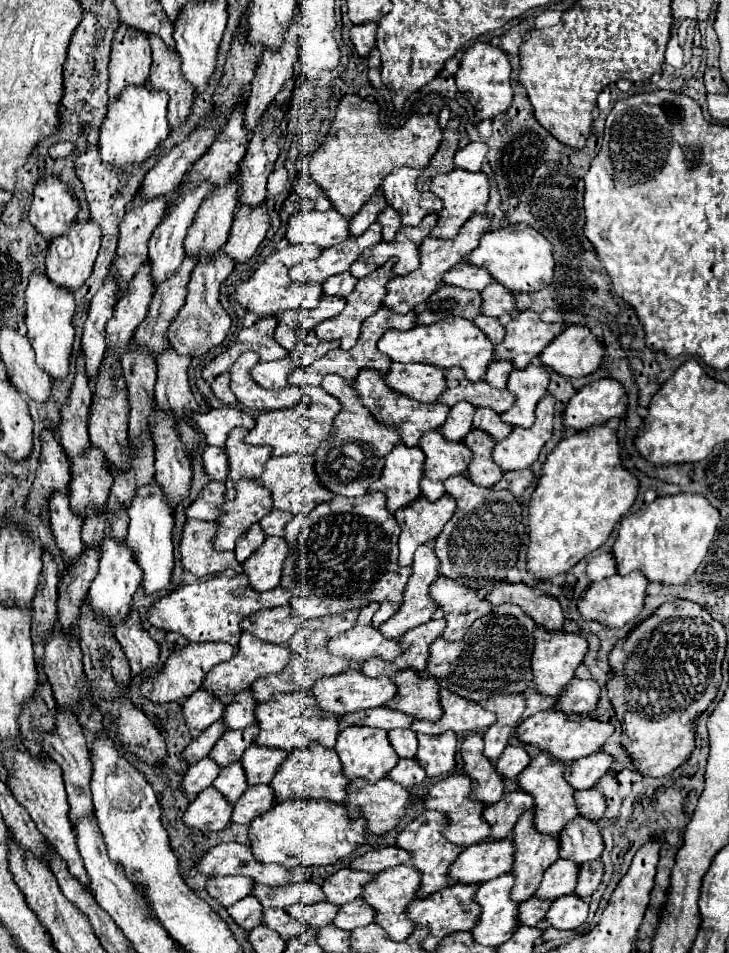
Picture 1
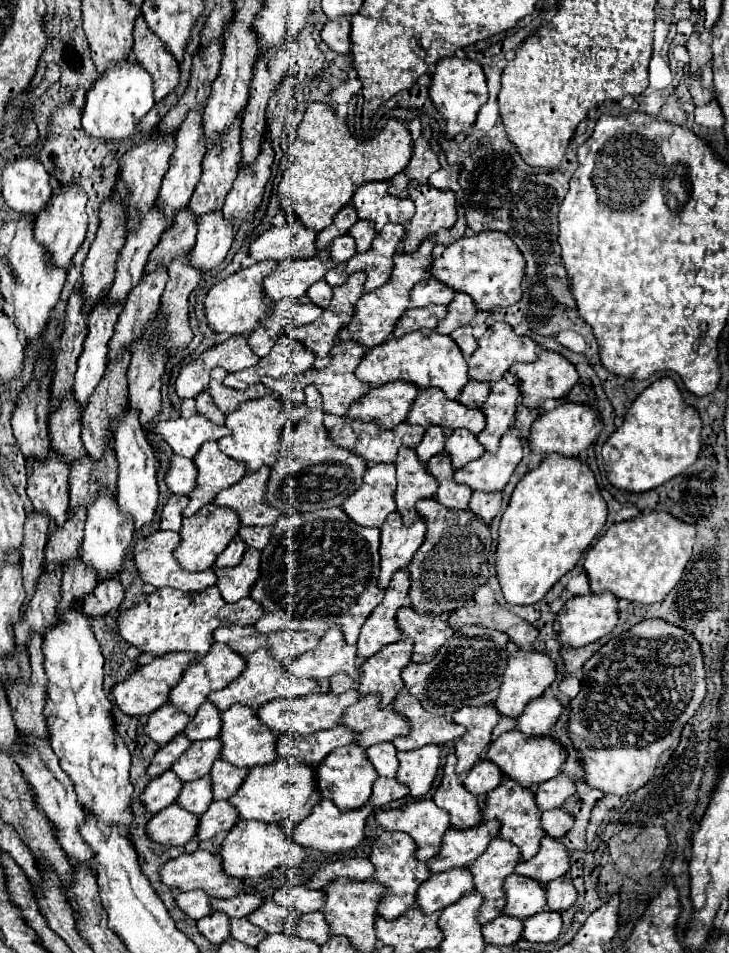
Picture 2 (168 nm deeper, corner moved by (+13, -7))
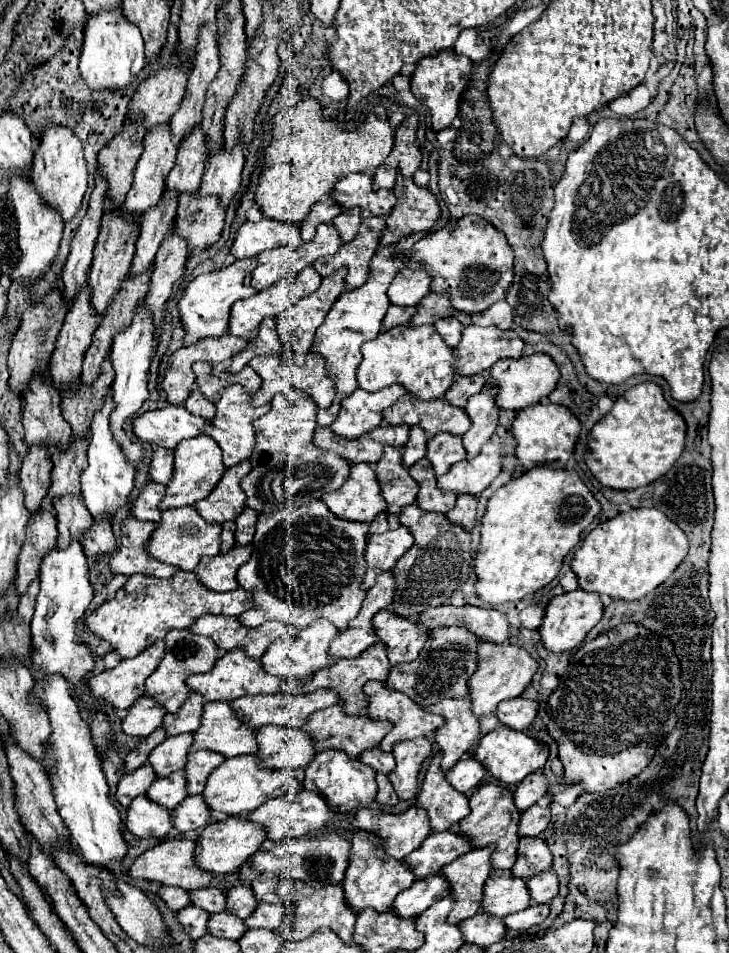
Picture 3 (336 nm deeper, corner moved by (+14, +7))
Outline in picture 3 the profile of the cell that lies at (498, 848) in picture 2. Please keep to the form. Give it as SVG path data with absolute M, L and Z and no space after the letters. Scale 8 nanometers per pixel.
M491 847L483 849L473 849L457 861L445 865L441 869L441 875L449 883L453 895L453 909L449 911L449 921L451 925L457 925L463 919L473 917L481 909L481 893L483 893L483 883L489 875L489 859L491 859Z

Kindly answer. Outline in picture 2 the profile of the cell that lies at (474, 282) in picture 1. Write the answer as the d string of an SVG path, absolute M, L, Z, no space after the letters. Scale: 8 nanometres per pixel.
M426 279L420 281L414 289L412 289L412 307L426 307L430 303L442 303L448 305L450 299L454 299L456 291L450 291L450 287L446 287L444 283L438 283L438 279Z

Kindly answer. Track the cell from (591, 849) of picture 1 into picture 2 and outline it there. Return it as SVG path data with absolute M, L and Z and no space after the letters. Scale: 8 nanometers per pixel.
M544 837L540 851L524 863L518 863L516 873L548 883L570 873L570 849L560 839Z

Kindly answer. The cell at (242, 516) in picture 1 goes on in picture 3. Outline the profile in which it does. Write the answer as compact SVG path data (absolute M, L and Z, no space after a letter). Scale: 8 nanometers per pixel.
M179 507L179 509L169 509L161 515L161 521L157 523L153 535L145 545L145 551L149 551L151 557L155 557L157 561L175 565L181 571L193 571L203 555L215 557L219 553L219 545L221 545L219 525L211 525L203 521L203 517L197 515L193 507Z

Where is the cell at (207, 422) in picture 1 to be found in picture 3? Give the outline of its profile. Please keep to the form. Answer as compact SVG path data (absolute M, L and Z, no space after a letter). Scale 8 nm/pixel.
M167 405L165 409L147 411L133 419L133 433L139 441L165 449L175 449L183 439L203 433L205 419L191 415L183 405Z

